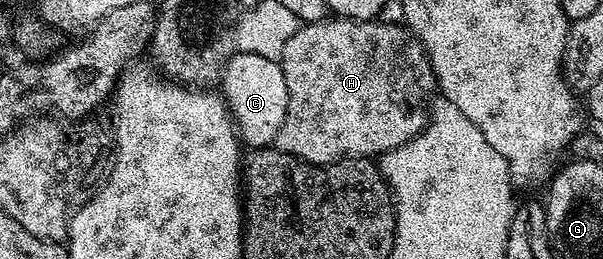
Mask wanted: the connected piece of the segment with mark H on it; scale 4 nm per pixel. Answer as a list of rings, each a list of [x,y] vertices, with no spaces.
[[[336,16],[309,21],[300,24],[297,35],[285,43],[281,64],[289,103],[285,123],[281,123],[273,145],[300,161],[330,165],[340,157],[371,159],[412,141],[428,123],[431,92],[434,94],[437,89],[435,73],[423,44],[402,24],[382,19],[353,21]]]

